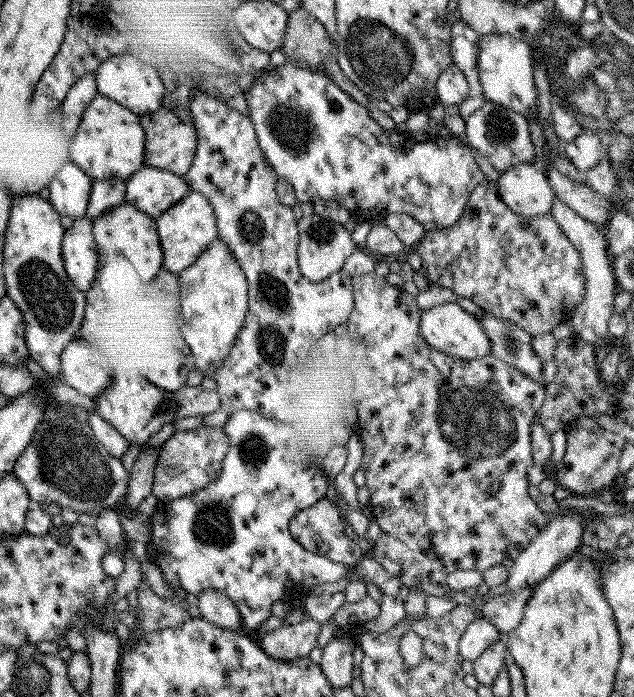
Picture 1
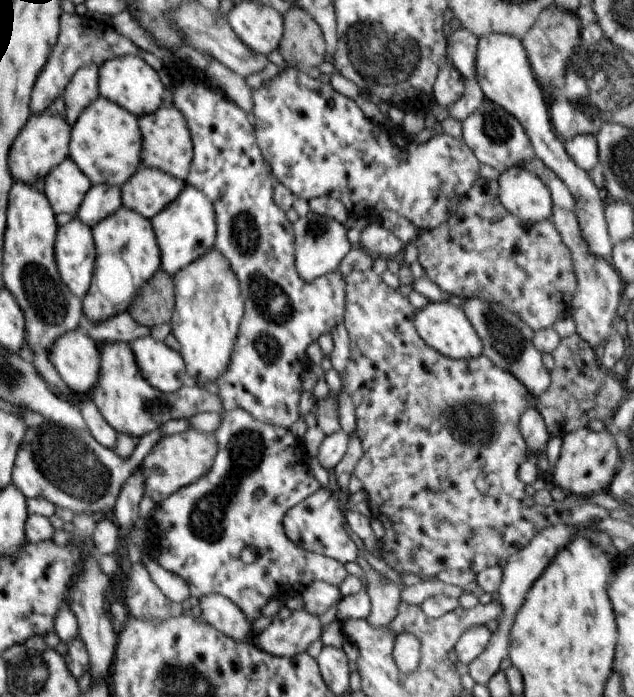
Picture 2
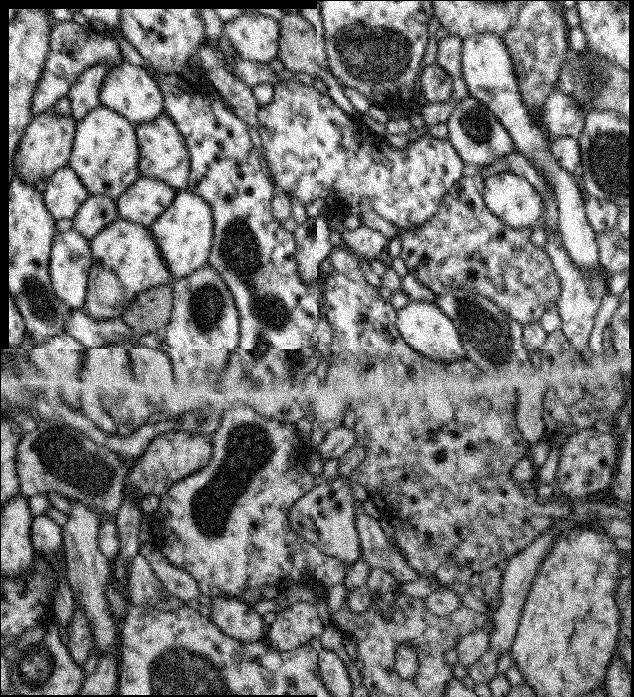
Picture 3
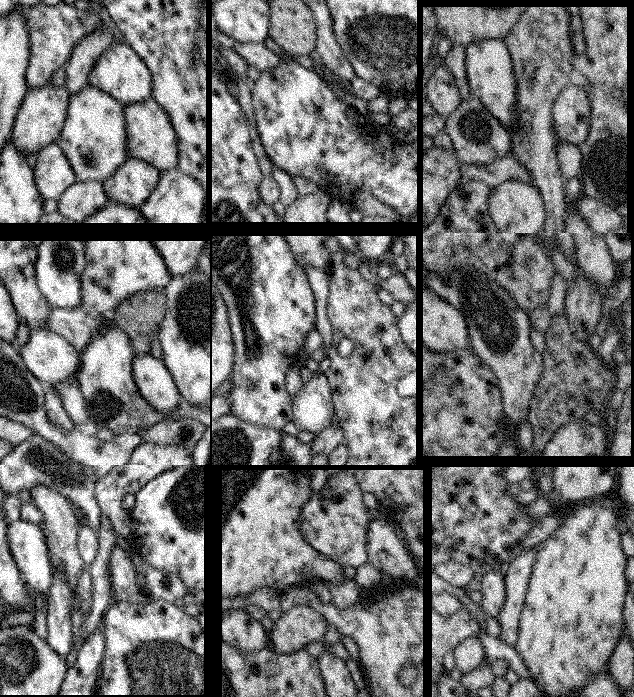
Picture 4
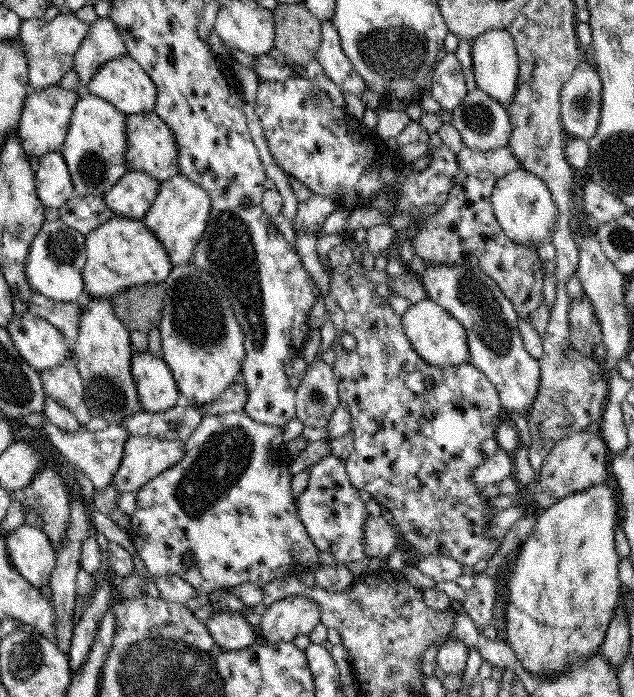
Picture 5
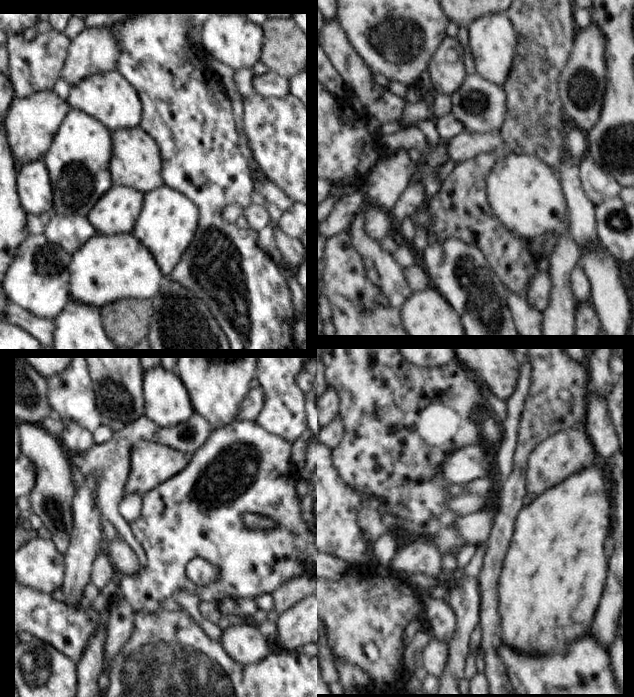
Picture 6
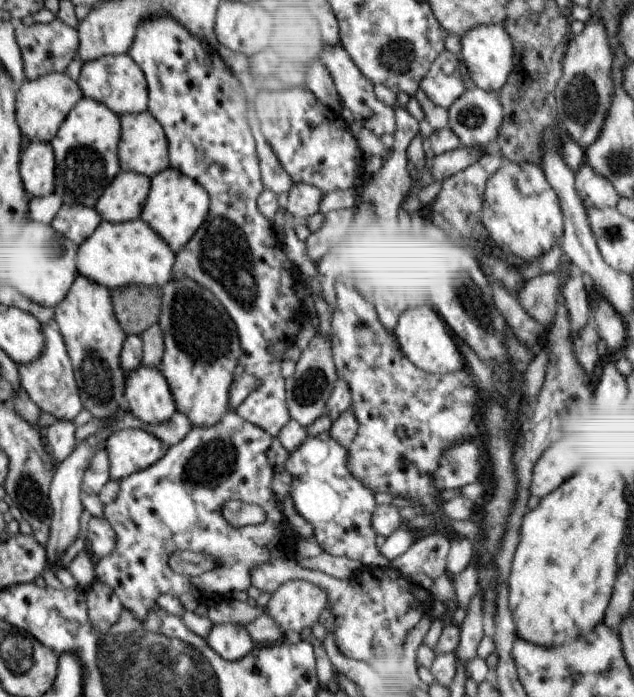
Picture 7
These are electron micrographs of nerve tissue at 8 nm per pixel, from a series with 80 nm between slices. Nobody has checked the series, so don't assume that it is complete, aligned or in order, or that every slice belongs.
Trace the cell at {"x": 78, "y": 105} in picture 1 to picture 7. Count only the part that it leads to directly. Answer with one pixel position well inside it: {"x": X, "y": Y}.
{"x": 109, "y": 30}

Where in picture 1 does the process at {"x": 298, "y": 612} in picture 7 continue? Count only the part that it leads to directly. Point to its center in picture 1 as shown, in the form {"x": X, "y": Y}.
{"x": 292, "y": 642}

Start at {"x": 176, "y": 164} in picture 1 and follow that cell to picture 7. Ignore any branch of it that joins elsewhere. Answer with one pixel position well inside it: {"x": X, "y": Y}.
{"x": 143, "y": 146}

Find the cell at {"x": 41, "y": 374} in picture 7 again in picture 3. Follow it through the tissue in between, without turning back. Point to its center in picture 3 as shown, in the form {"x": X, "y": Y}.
{"x": 90, "y": 400}

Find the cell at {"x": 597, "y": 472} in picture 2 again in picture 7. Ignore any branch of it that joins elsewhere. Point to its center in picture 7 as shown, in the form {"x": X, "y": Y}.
{"x": 558, "y": 464}

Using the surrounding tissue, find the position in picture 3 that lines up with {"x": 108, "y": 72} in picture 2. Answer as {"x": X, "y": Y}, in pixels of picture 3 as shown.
{"x": 109, "y": 80}

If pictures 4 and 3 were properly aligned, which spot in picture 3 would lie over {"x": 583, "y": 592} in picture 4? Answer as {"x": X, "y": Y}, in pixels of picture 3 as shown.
{"x": 579, "y": 590}

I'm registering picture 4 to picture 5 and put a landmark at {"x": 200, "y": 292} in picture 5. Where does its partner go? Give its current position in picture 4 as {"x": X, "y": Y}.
{"x": 198, "y": 300}

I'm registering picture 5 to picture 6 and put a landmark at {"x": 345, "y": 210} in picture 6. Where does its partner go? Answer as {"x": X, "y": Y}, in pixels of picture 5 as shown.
{"x": 344, "y": 224}

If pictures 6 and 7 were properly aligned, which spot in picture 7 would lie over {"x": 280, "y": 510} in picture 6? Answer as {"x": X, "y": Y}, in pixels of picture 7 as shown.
{"x": 265, "y": 501}

